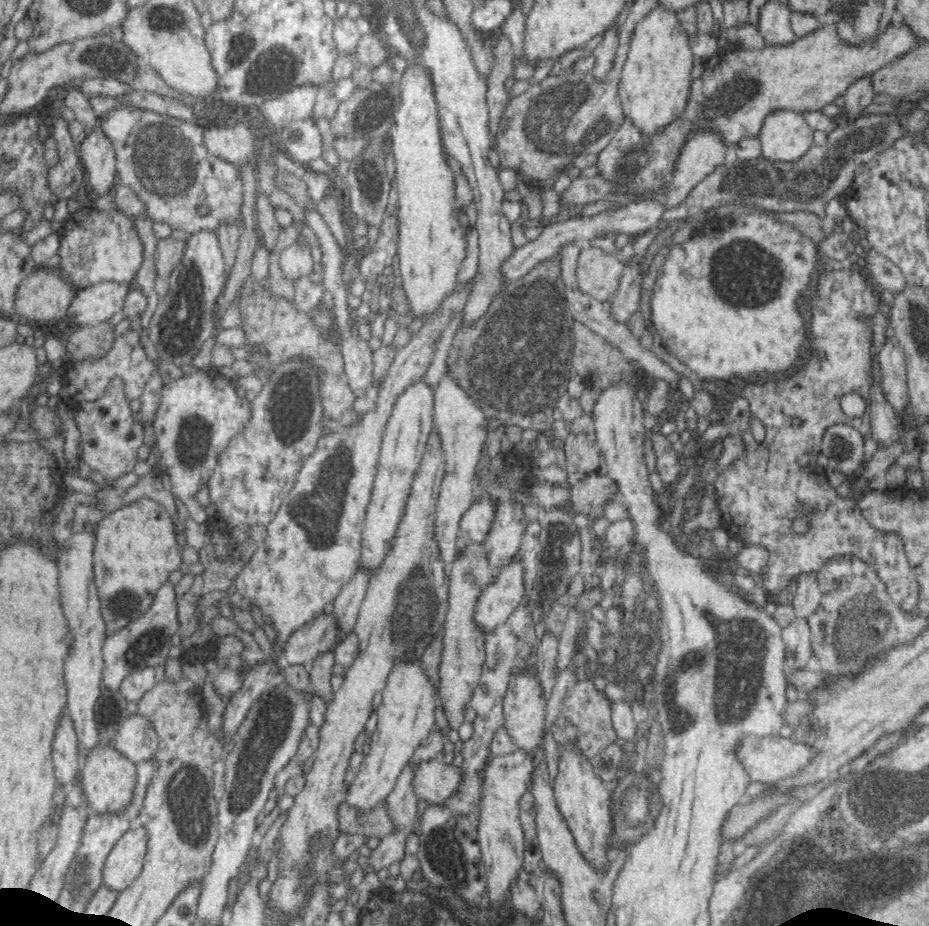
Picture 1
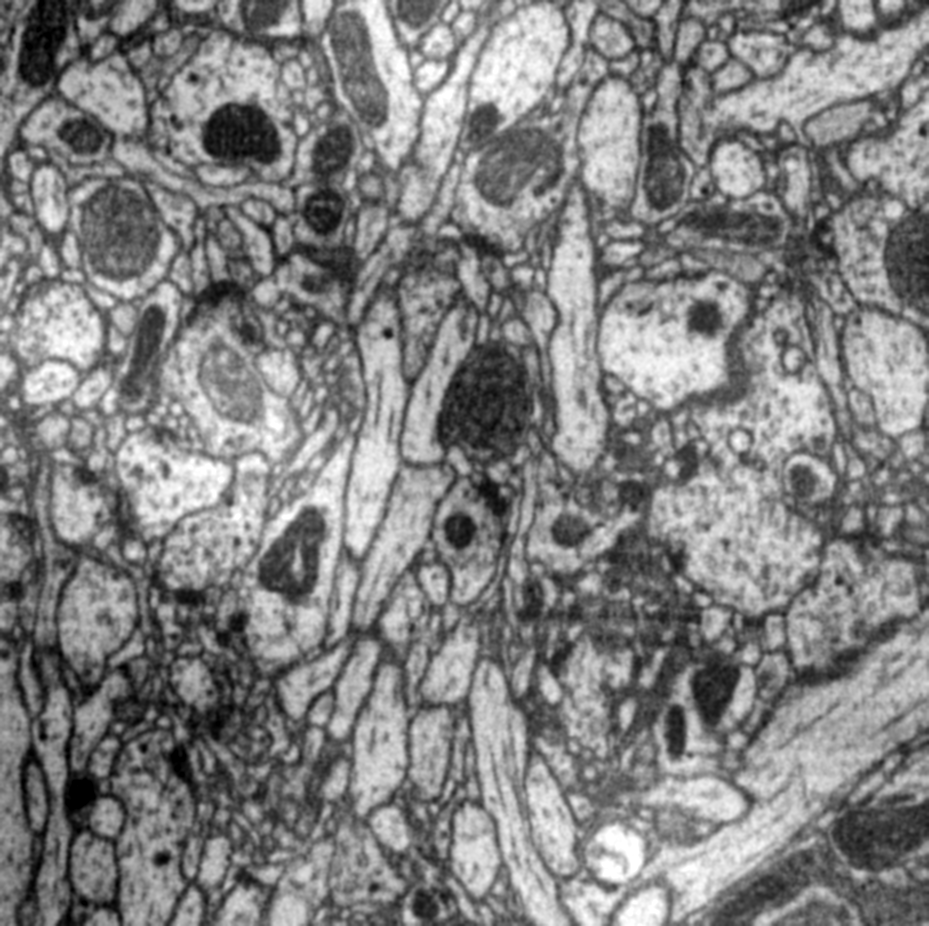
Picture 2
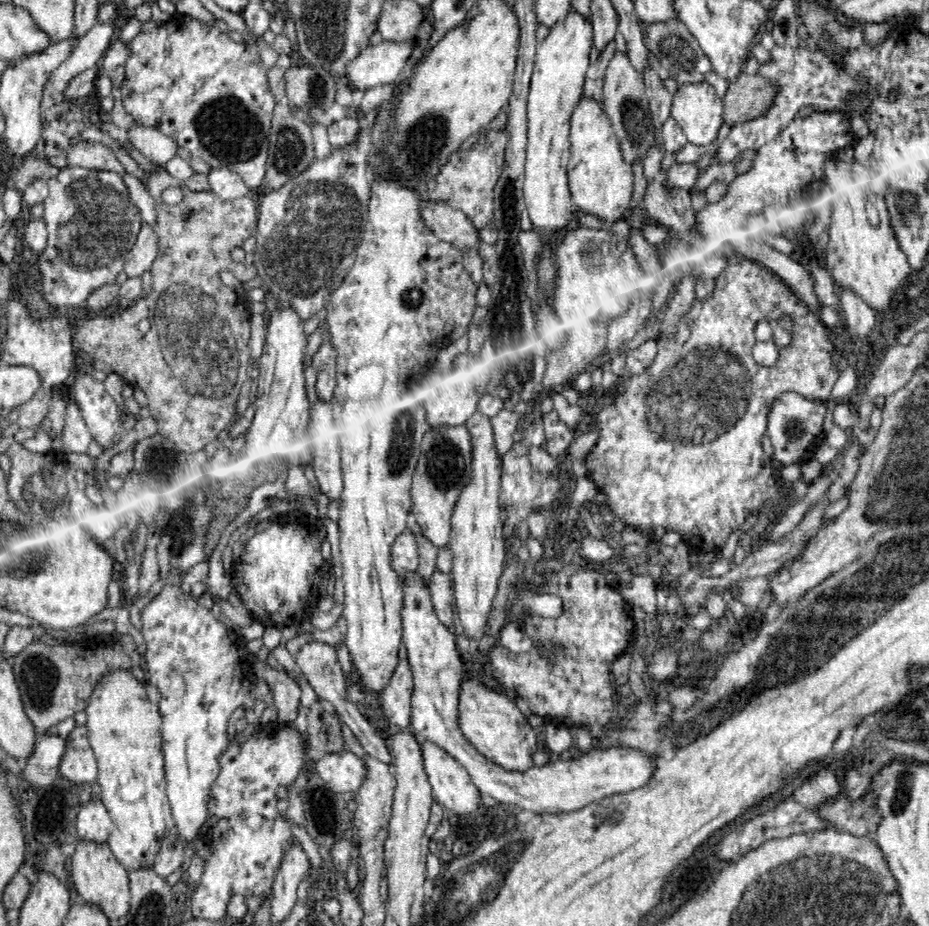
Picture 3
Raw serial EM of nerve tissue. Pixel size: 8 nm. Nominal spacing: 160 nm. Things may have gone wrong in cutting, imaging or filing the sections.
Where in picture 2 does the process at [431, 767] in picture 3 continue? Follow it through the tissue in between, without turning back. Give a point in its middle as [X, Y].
[475, 860]

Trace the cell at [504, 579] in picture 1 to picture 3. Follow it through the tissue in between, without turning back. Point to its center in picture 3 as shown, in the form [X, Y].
[397, 698]

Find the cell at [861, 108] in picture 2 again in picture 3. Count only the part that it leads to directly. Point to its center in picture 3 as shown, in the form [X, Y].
[748, 97]

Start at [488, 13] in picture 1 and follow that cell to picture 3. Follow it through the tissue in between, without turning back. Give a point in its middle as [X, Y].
[377, 66]

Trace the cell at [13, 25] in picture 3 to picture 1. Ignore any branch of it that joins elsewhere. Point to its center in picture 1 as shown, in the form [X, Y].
[166, 33]

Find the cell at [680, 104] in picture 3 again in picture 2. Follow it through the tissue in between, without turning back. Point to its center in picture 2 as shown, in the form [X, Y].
[738, 172]

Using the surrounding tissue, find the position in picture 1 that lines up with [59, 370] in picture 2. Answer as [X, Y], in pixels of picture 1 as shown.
[100, 303]

